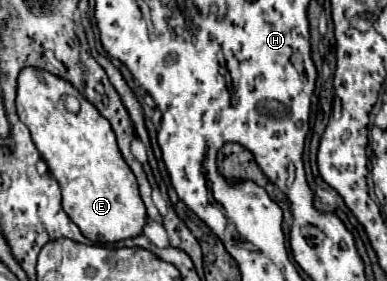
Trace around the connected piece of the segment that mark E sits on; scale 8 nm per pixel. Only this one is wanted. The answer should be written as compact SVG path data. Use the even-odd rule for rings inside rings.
M24 68L24 72L20 72L16 110L20 120L28 126L50 174L60 184L64 212L80 232L96 244L114 244L140 236L146 224L146 208L138 192L136 176L124 162L108 120L104 120L72 84L36 68ZM64 94L80 98L78 114L70 114L64 108Z

